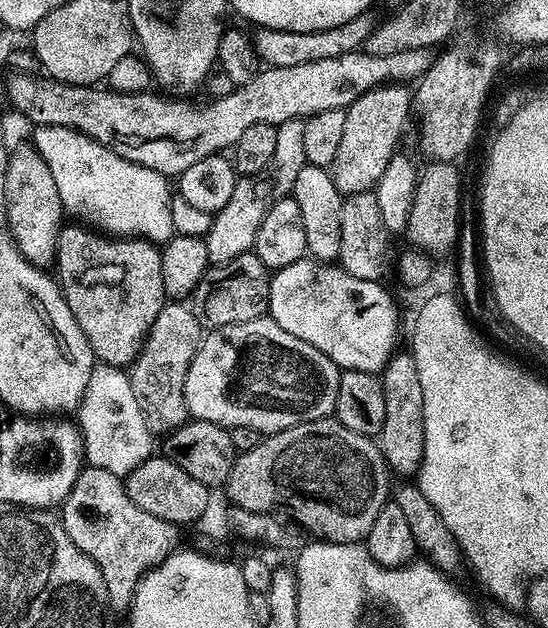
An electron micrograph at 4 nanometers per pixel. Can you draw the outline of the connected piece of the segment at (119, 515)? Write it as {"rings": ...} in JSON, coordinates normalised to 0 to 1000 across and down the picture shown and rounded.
{"rings":[[[159,740],[139,750],[139,764],[106,814],[128,861],[179,900],[193,932],[199,962],[228,968],[255,919],[307,889],[321,866],[323,841],[245,804],[232,790],[221,758]]]}

